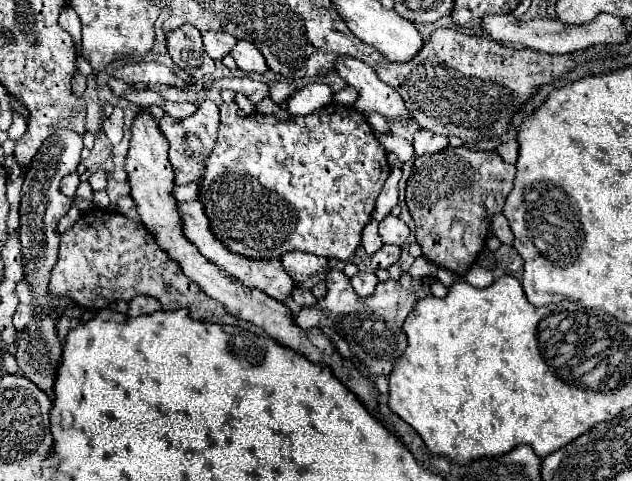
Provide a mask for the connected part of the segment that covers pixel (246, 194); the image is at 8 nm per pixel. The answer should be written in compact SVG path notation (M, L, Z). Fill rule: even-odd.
M221 103L219 109L221 109L219 137L215 141L211 157L207 159L207 165L205 165L201 183L199 183L199 201L203 203L203 207L207 211L211 233L215 233L215 237L219 237L219 241L223 241L223 245L227 245L227 249L231 249L231 253L241 253L243 257L251 257L251 259L279 259L283 253L303 251L303 253L311 253L311 255L327 257L327 259L351 261L357 247L361 245L361 231L371 221L371 211L375 209L375 201L381 193L381 187L391 173L391 167L387 163L387 153L385 153L383 145L377 141L371 125L365 121L365 115L359 113L355 107L347 107L347 105L339 105L339 103L329 103L305 117L291 115L289 121L281 121L275 115L263 115L263 113L251 113L251 115L241 117L241 115L237 115L237 103Z

